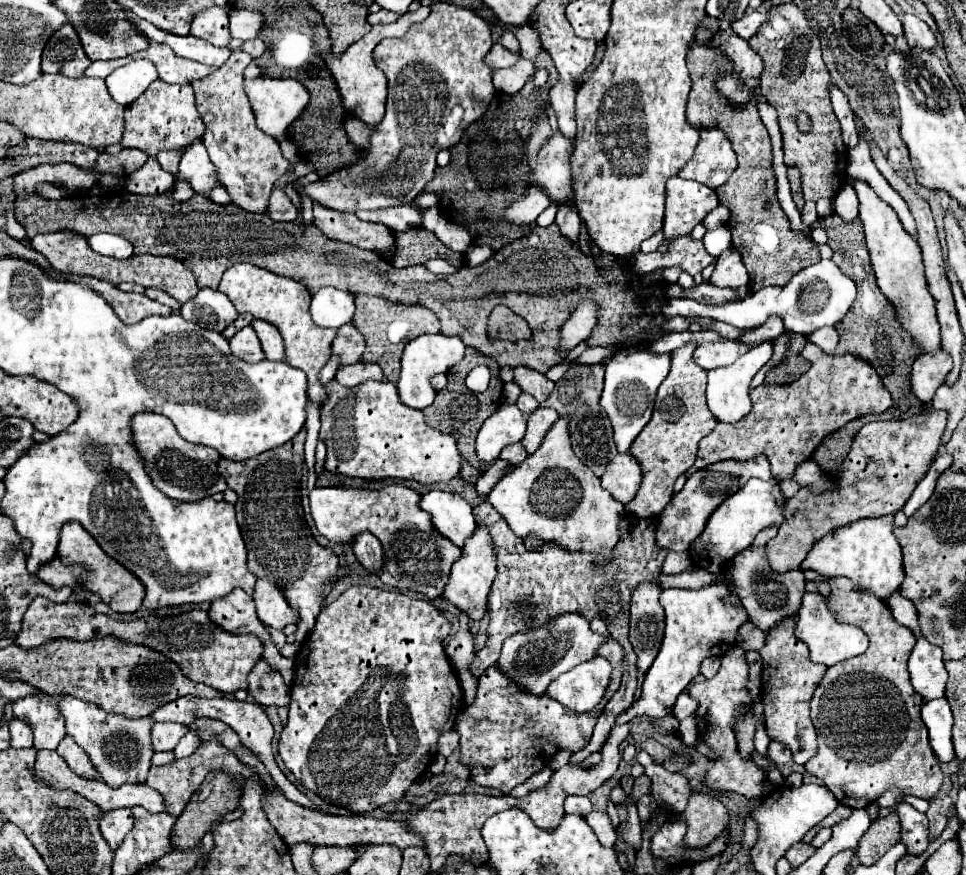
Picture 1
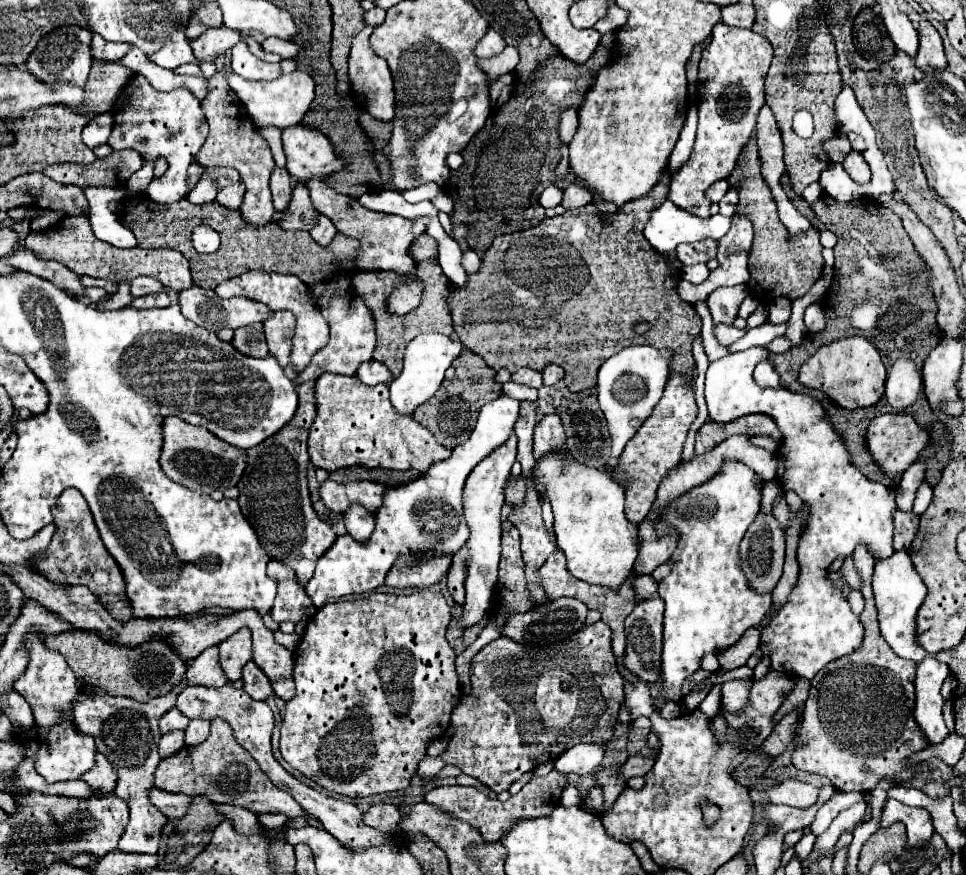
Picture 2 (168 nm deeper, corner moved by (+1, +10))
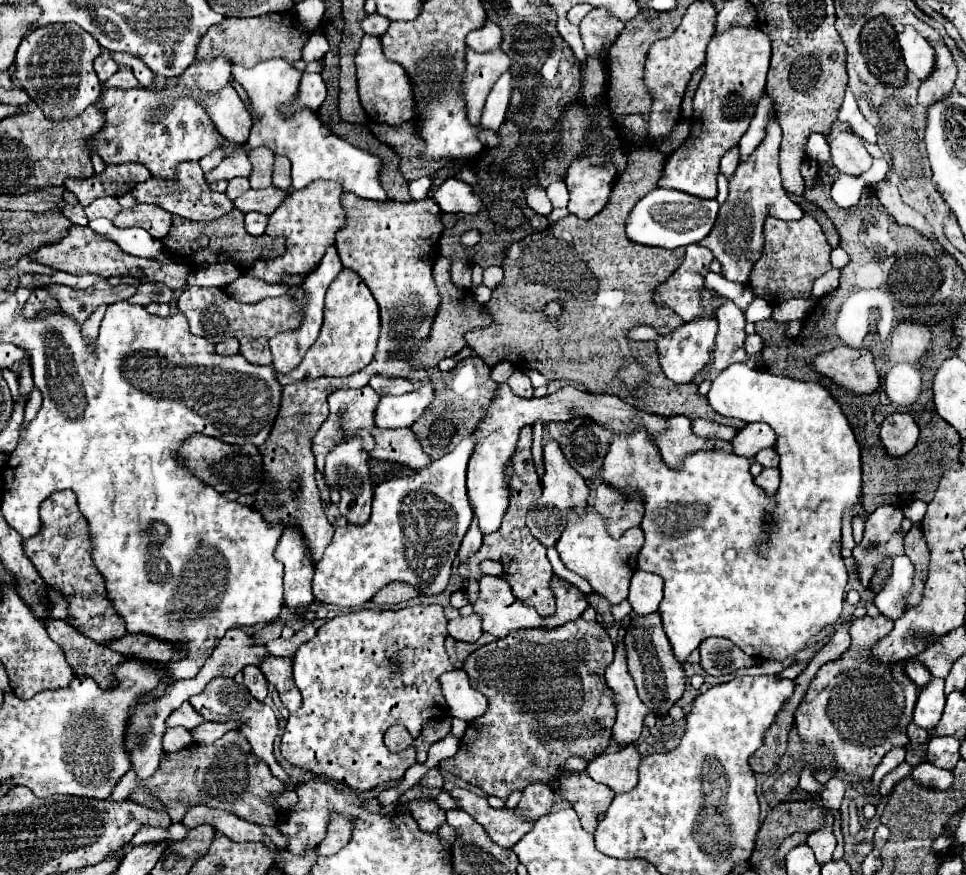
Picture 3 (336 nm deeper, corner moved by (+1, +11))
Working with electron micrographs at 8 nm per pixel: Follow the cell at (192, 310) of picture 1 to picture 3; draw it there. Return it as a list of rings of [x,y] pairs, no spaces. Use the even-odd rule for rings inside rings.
[[[186,286],[186,290],[178,298],[178,308],[188,318],[192,334],[204,336],[212,344],[218,344],[230,336],[234,336],[234,338],[242,338],[242,336],[272,338],[278,332],[298,328],[300,320],[302,320],[304,302],[306,302],[306,296],[304,296],[302,288],[292,288],[288,296],[268,298],[258,304],[240,304],[240,302],[232,300],[222,288]]]

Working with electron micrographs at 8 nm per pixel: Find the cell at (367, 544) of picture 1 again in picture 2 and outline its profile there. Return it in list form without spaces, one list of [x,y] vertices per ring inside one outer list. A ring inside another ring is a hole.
[[[352,505],[348,511],[344,511],[344,525],[356,541],[366,541],[366,537],[372,535],[374,515],[362,505]]]

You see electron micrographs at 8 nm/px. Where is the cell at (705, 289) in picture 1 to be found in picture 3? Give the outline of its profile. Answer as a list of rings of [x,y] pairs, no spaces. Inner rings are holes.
[[[724,298],[722,306],[716,310],[718,334],[714,350],[714,370],[722,370],[734,362],[746,362],[748,354],[744,350],[744,312],[730,300]]]

